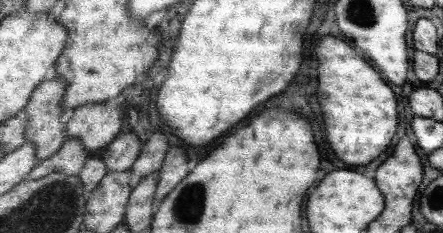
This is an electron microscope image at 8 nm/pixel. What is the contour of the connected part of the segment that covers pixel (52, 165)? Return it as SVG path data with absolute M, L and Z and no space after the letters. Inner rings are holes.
M67 138L62 142L60 150L49 158L38 161L37 165L27 173L26 179L37 180L54 172L78 175L90 156L79 139Z

